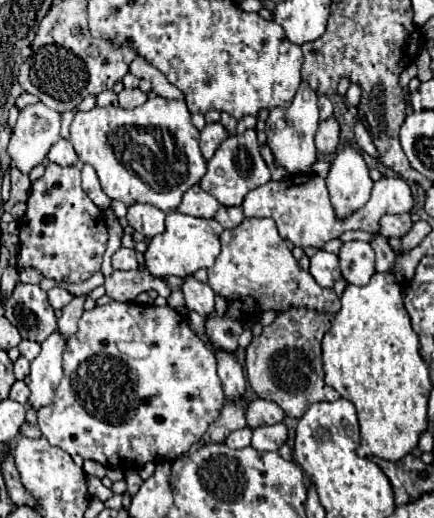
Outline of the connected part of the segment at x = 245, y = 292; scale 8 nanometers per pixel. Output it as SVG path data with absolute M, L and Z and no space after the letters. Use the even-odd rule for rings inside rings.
M244 218L240 226L224 230L220 242L222 252L216 258L216 264L208 268L208 286L216 296L222 296L228 302L226 318L244 322L256 314L270 310L282 314L290 308L308 308L332 316L338 314L338 294L332 288L318 286L312 274L300 268L272 218Z

